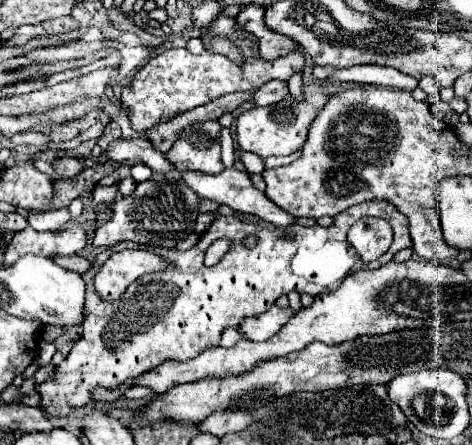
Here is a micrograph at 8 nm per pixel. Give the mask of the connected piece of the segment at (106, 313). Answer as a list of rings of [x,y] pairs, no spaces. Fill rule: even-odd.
[[[372,200],[372,202],[362,202],[362,204],[356,204],[356,206],[350,206],[350,208],[348,208],[348,210],[344,210],[344,212],[342,212],[342,214],[338,214],[338,216],[336,216],[336,218],[334,218],[334,224],[332,224],[332,226],[328,226],[328,228],[322,228],[322,226],[312,226],[312,228],[304,228],[304,226],[300,226],[300,224],[294,224],[294,226],[290,226],[290,228],[288,228],[288,230],[282,230],[282,228],[262,228],[262,226],[258,226],[258,224],[246,224],[246,222],[242,222],[242,220],[238,220],[238,218],[236,218],[236,216],[218,216],[218,218],[216,218],[216,220],[214,220],[214,224],[212,224],[212,226],[210,226],[210,228],[208,228],[208,232],[204,232],[204,236],[202,236],[202,238],[200,238],[200,242],[198,242],[198,244],[196,244],[196,246],[194,246],[194,248],[190,248],[190,250],[186,250],[186,252],[180,252],[180,250],[168,250],[168,248],[158,248],[158,250],[156,250],[156,248],[142,248],[142,246],[140,246],[140,244],[136,244],[136,242],[120,242],[120,244],[116,244],[116,246],[110,246],[110,248],[106,248],[106,250],[104,250],[104,252],[100,252],[100,254],[98,254],[98,256],[96,256],[96,260],[94,260],[94,264],[92,264],[92,268],[90,268],[90,270],[88,270],[88,272],[86,272],[86,274],[82,274],[82,278],[84,278],[84,280],[86,280],[86,286],[88,286],[88,294],[86,294],[86,320],[84,320],[84,324],[82,324],[82,328],[84,328],[84,330],[82,330],[82,338],[80,338],[80,340],[78,340],[78,342],[76,342],[76,344],[74,344],[74,346],[72,346],[72,350],[70,350],[70,354],[68,354],[68,356],[66,356],[66,358],[64,358],[64,362],[60,362],[60,364],[58,364],[58,366],[56,366],[56,368],[54,368],[54,376],[52,376],[52,378],[50,378],[50,380],[46,380],[46,382],[42,382],[42,384],[36,384],[36,392],[38,392],[38,394],[40,394],[40,404],[38,404],[38,408],[40,408],[40,410],[44,410],[44,412],[50,412],[50,416],[68,416],[68,414],[70,414],[70,412],[72,412],[72,410],[74,410],[74,408],[82,408],[82,406],[88,406],[88,404],[94,404],[94,402],[96,402],[96,398],[94,398],[94,396],[92,396],[92,392],[94,392],[94,390],[98,390],[98,388],[104,388],[104,390],[116,390],[116,388],[120,388],[120,386],[122,386],[122,384],[124,384],[124,382],[126,382],[126,380],[130,380],[130,378],[136,378],[136,376],[140,376],[140,374],[144,374],[144,372],[148,372],[148,370],[152,370],[152,368],[156,368],[156,366],[158,366],[158,364],[162,364],[162,362],[166,362],[166,360],[180,360],[180,362],[182,362],[182,360],[188,360],[188,358],[194,358],[194,356],[198,356],[198,354],[200,354],[200,352],[202,352],[202,350],[206,350],[206,348],[208,348],[208,346],[216,346],[216,344],[218,344],[218,342],[220,342],[220,334],[222,334],[222,330],[224,330],[224,328],[228,328],[228,326],[232,326],[232,328],[236,328],[236,326],[238,326],[238,324],[240,324],[240,320],[242,320],[242,318],[246,318],[246,316],[254,316],[254,314],[262,314],[262,312],[266,312],[266,310],[268,310],[268,308],[270,308],[270,306],[272,306],[272,304],[274,304],[274,302],[276,302],[276,300],[278,300],[278,298],[280,298],[280,296],[282,296],[282,294],[288,294],[288,292],[292,292],[292,290],[296,290],[296,292],[300,292],[300,294],[310,294],[310,296],[318,296],[318,294],[326,294],[326,292],[334,292],[334,290],[336,290],[336,288],[338,288],[338,286],[340,286],[340,282],[342,282],[342,280],[344,280],[344,276],[348,276],[348,274],[352,274],[352,272],[356,272],[356,270],[360,270],[360,268],[378,268],[378,266],[382,266],[382,264],[386,264],[386,262],[390,262],[390,260],[392,260],[392,256],[394,256],[394,254],[396,254],[396,252],[398,252],[398,250],[402,250],[402,248],[412,248],[412,240],[410,240],[410,234],[408,234],[408,220],[406,220],[406,216],[404,216],[404,214],[400,214],[400,212],[398,212],[398,210],[396,210],[396,208],[394,208],[394,206],[392,206],[392,204],[390,204],[390,202],[384,202],[384,200]],[[366,216],[378,216],[378,218],[384,218],[384,220],[388,220],[388,222],[390,222],[390,224],[392,224],[392,230],[394,230],[394,242],[392,242],[392,246],[390,246],[390,250],[388,250],[388,252],[386,252],[386,254],[384,254],[384,256],[382,256],[382,258],[378,258],[378,260],[374,260],[374,262],[370,262],[370,264],[362,264],[362,258],[360,258],[360,256],[358,256],[358,252],[356,252],[356,250],[354,250],[354,248],[352,248],[352,246],[350,246],[350,244],[348,244],[348,230],[350,230],[350,226],[352,226],[352,224],[354,224],[354,222],[358,222],[358,220],[360,220],[360,218],[366,218]],[[246,236],[256,236],[256,238],[258,238],[258,242],[256,242],[256,244],[254,244],[254,246],[252,246],[252,248],[248,248],[248,246],[246,246],[246,244],[244,244],[244,238],[246,238]],[[218,238],[230,238],[230,240],[232,240],[232,248],[230,248],[230,252],[228,252],[228,254],[226,254],[226,256],[224,256],[224,258],[222,258],[222,260],[220,260],[220,262],[218,262],[218,264],[216,264],[216,266],[214,266],[214,268],[208,268],[208,266],[204,266],[204,252],[206,252],[206,248],[208,248],[208,246],[210,246],[210,244],[212,244],[212,242],[214,242],[214,240],[218,240]],[[120,250],[150,250],[150,252],[156,252],[156,254],[158,254],[158,256],[162,256],[162,258],[164,258],[164,260],[166,260],[166,262],[168,262],[168,266],[166,266],[166,270],[164,270],[164,272],[156,272],[156,274],[144,274],[144,276],[142,276],[142,278],[138,278],[138,280],[136,280],[136,282],[134,282],[134,290],[132,290],[132,292],[134,292],[134,294],[138,294],[138,298],[134,298],[134,294],[128,294],[128,290],[126,290],[126,294],[124,294],[124,298],[120,298],[120,300],[118,300],[118,302],[104,302],[104,300],[102,300],[102,298],[100,298],[100,296],[98,296],[98,292],[96,292],[96,290],[94,290],[94,288],[92,288],[92,286],[94,286],[94,276],[96,276],[96,270],[98,270],[98,268],[102,268],[102,264],[104,264],[104,263],[105,263],[105,262],[106,262],[106,260],[107,260],[107,259],[108,259],[108,258],[109,258],[109,257],[110,257],[110,256],[112,256],[112,254],[114,254],[114,252],[120,252]],[[128,296],[132,296],[132,298],[134,298],[134,300],[132,300],[132,302],[128,302]]]

